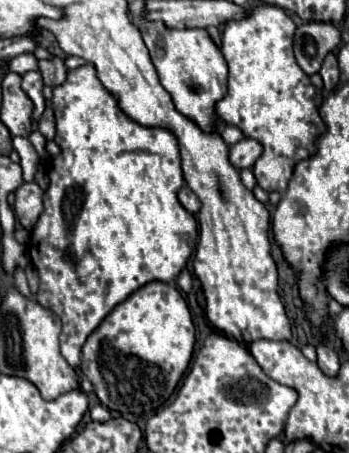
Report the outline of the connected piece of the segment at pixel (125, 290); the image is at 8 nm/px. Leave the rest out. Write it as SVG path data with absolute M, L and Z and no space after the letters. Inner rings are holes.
M92 65L80 67L80 69L70 69L68 71L68 79L64 81L64 85L54 89L54 97L52 97L52 107L56 113L56 137L54 141L60 145L60 155L52 159L50 169L48 169L48 177L50 177L50 187L44 193L44 211L36 223L36 227L32 229L30 235L30 243L28 243L28 255L40 275L40 289L36 293L36 301L50 309L52 313L56 313L62 321L62 333L60 333L60 351L64 355L64 359L72 365L78 367L80 365L80 355L82 355L82 345L88 339L88 335L104 321L104 317L122 301L126 301L134 291L138 291L140 287L144 287L150 281L162 281L162 283L170 283L174 281L182 269L186 267L188 259L194 253L196 247L196 239L198 239L198 223L192 217L192 213L188 213L180 201L178 201L178 189L184 185L182 179L182 169L180 169L180 153L178 153L178 141L176 137L166 131L166 129L156 129L156 127L142 127L134 121L130 121L120 107L116 105L116 99L102 87L102 83L96 77L96 71Z

